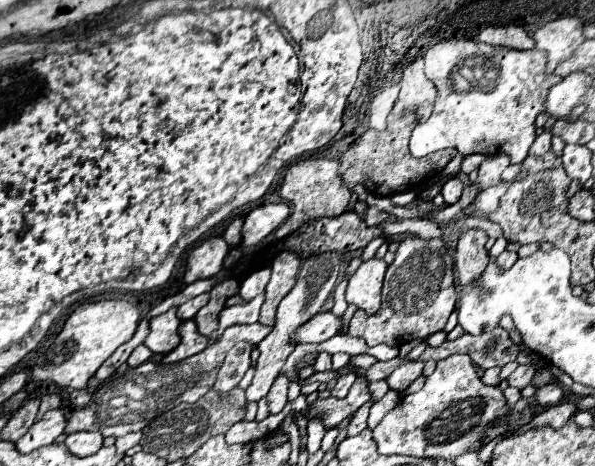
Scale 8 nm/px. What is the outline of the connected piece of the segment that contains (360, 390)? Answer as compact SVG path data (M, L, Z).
M359 377L359 381L351 387L347 397L343 397L343 399L337 399L337 397L317 399L317 401L309 403L307 411L297 411L293 419L297 419L297 417L319 419L325 425L325 429L333 429L339 423L343 423L349 415L353 415L369 399L371 399L371 395L367 391L367 381L363 377Z

